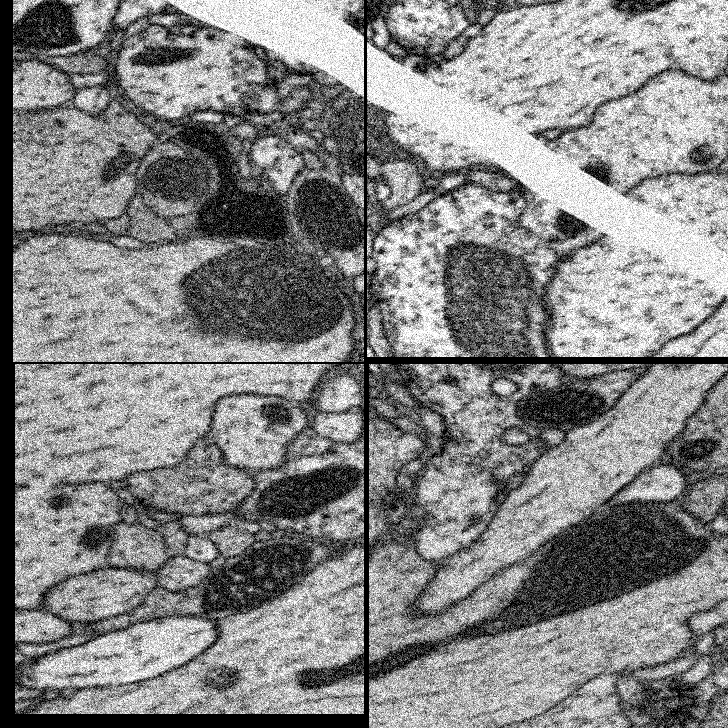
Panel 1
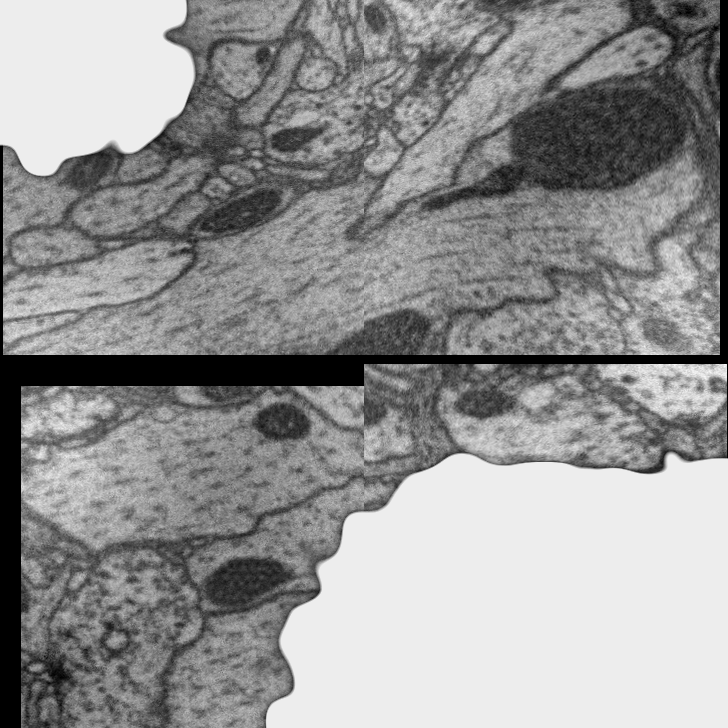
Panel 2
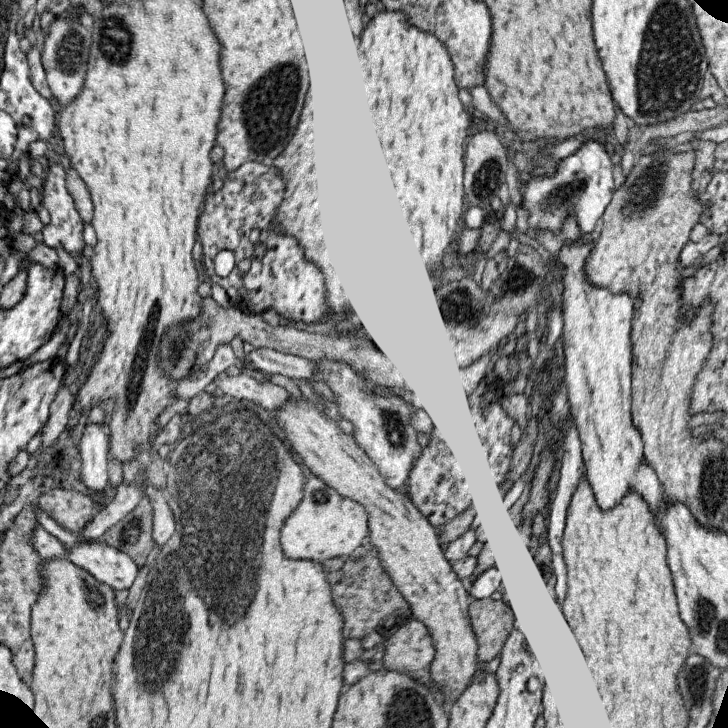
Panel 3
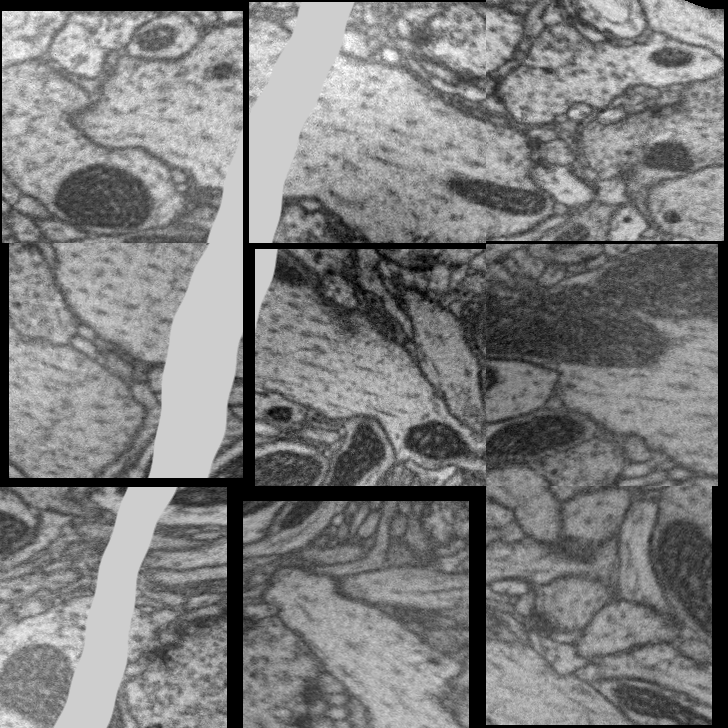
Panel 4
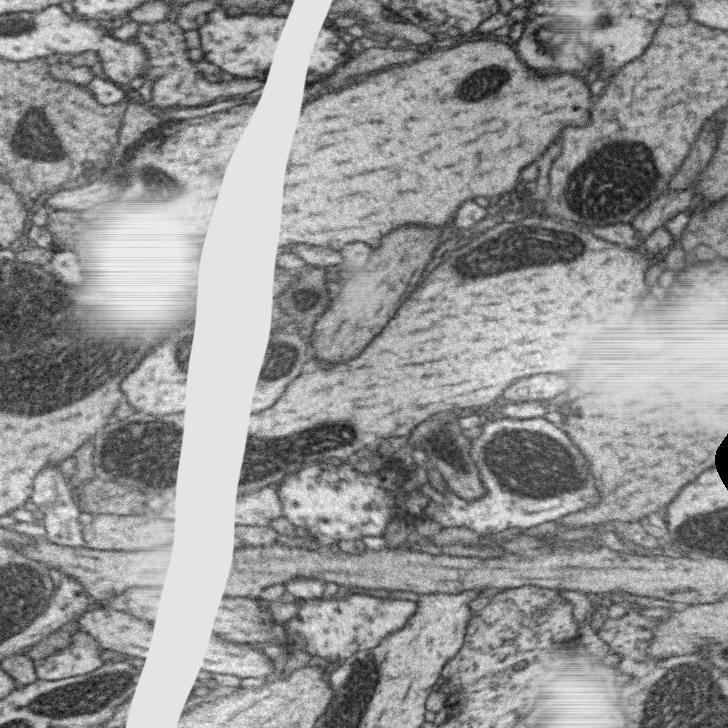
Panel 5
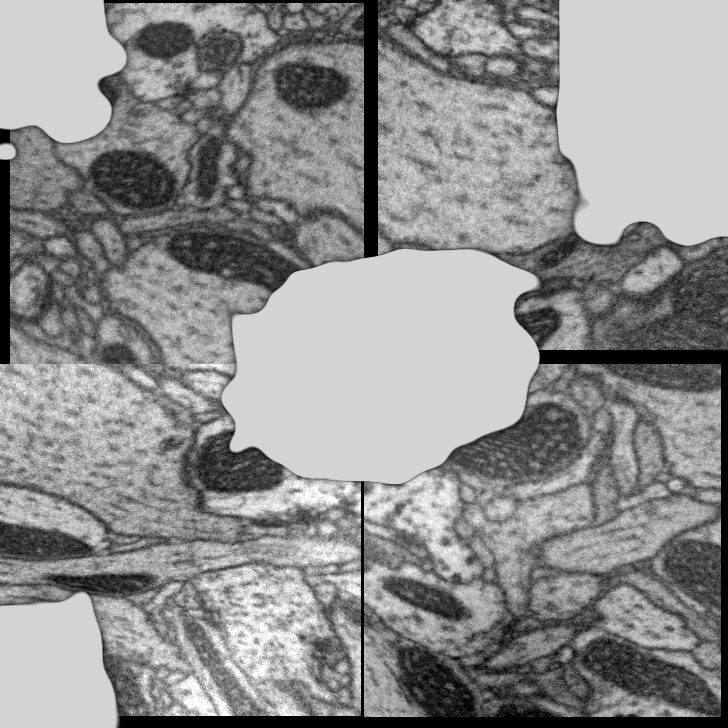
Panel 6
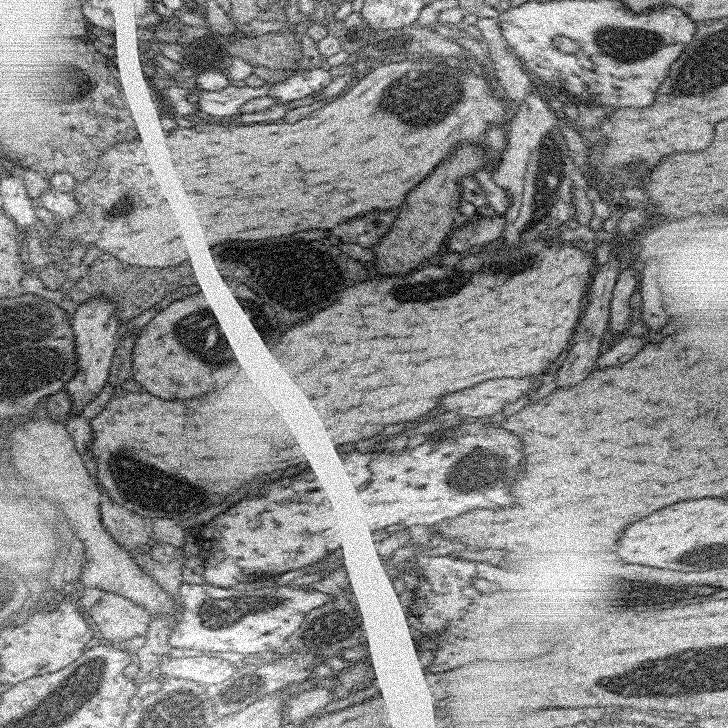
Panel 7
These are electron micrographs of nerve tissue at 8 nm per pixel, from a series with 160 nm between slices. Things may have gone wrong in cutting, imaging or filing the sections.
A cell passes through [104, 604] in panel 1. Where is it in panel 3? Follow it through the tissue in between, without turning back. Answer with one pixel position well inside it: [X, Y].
[406, 537]

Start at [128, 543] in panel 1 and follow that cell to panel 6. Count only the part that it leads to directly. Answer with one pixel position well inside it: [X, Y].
[513, 548]

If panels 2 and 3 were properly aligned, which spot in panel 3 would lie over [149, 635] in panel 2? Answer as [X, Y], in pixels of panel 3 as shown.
[269, 218]

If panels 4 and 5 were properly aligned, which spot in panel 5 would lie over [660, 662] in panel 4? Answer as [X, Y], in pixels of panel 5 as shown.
[52, 662]

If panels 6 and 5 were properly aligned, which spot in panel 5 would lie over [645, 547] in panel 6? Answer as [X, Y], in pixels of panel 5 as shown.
[51, 575]

